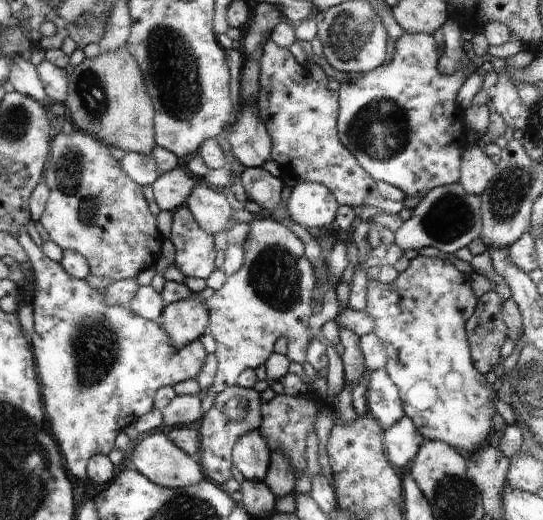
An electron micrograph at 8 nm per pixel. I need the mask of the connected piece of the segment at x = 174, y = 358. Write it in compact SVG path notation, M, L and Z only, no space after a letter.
M23 227L18 238L29 254L36 276L33 299L36 334L32 335L32 342L35 343L38 371L43 379L43 393L47 395L47 413L53 423L51 427L63 447L63 453L67 455L71 473L79 479L87 479L90 478L91 457L97 453L112 455L119 433L155 409L155 391L159 387L173 387L179 381L195 379L199 375L205 349L199 339L179 347L161 324L137 315L128 306L107 303L105 290L72 276L62 263L48 256L43 246L33 241L29 227Z

